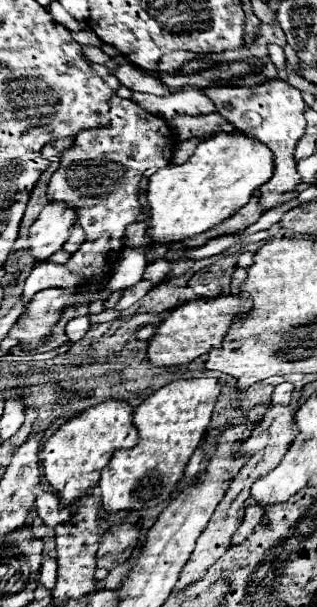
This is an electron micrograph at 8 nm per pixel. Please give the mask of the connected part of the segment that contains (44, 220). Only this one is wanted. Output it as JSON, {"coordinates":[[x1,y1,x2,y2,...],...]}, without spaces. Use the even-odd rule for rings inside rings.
{"coordinates":[[49,201,29,229,31,255,39,261,45,261,49,255,59,251,67,243,75,221,77,215,71,205,61,201]]}

